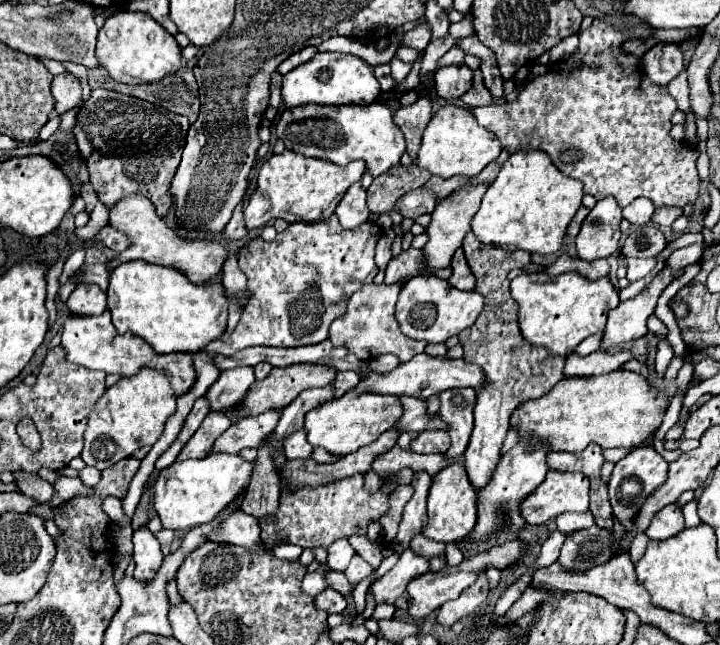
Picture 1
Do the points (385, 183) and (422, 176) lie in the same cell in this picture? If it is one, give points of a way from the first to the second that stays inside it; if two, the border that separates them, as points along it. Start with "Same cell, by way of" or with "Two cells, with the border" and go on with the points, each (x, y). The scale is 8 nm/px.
Same cell, by way of (404, 183)

